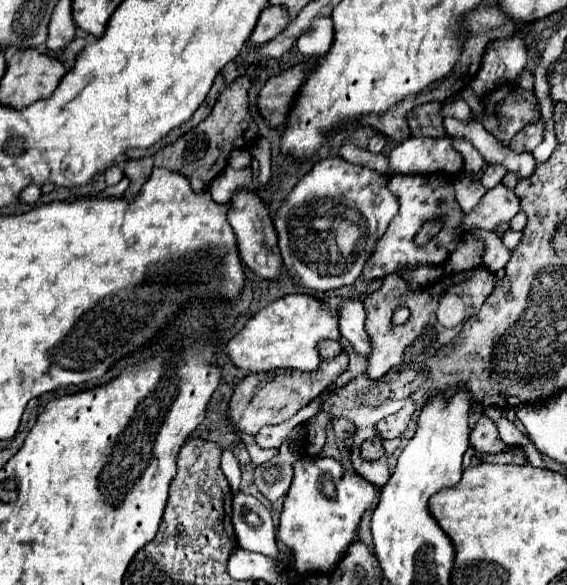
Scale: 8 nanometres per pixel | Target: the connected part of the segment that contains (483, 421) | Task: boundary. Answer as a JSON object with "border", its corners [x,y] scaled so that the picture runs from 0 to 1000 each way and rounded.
{"border":[[[854,709],[843,716],[843,723],[836,726],[836,733],[829,740],[829,761],[840,771],[857,771],[857,774],[882,774],[882,771],[889,771],[889,757],[878,747],[875,726]]]}

